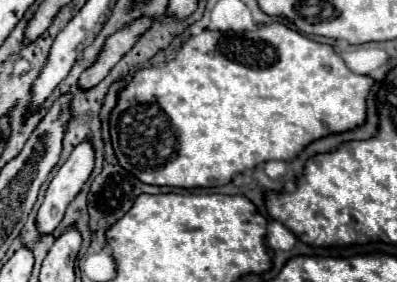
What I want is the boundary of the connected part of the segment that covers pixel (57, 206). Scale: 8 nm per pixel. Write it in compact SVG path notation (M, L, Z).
M83 141L81 145L77 145L73 149L71 157L57 171L57 175L53 177L53 181L47 187L45 199L43 199L43 203L37 211L37 219L35 219L39 237L45 237L57 229L67 205L81 191L83 183L89 179L93 165L95 165L93 145L89 141Z

